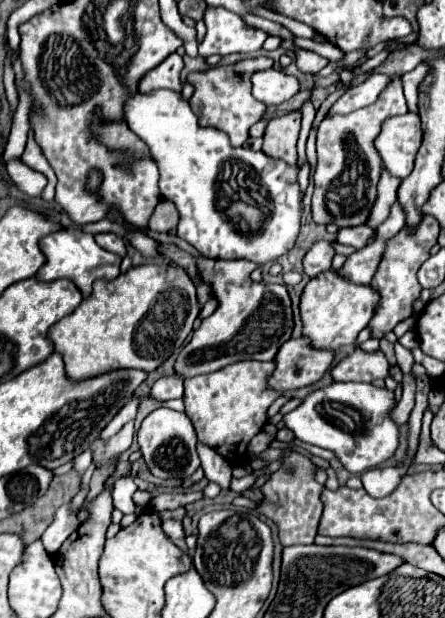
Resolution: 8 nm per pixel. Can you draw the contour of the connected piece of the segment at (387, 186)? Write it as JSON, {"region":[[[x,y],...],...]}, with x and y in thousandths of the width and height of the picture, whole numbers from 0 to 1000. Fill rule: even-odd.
{"region":[[[858,273],[854,293],[849,293],[849,322],[845,322],[845,332],[836,338],[836,364],[831,367],[849,367],[858,358],[872,354],[876,335],[890,325],[894,299],[899,299],[899,290],[881,286],[867,273]]]}

